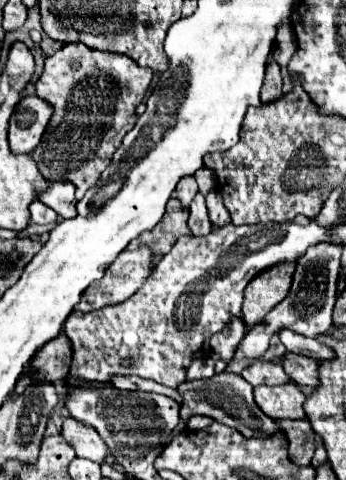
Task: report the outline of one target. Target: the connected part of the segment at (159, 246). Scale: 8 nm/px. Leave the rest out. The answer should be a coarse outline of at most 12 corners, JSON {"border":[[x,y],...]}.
{"border":[[170,199],[168,213],[156,229],[134,243],[156,255],[168,253],[176,237],[190,233],[188,211]]}

